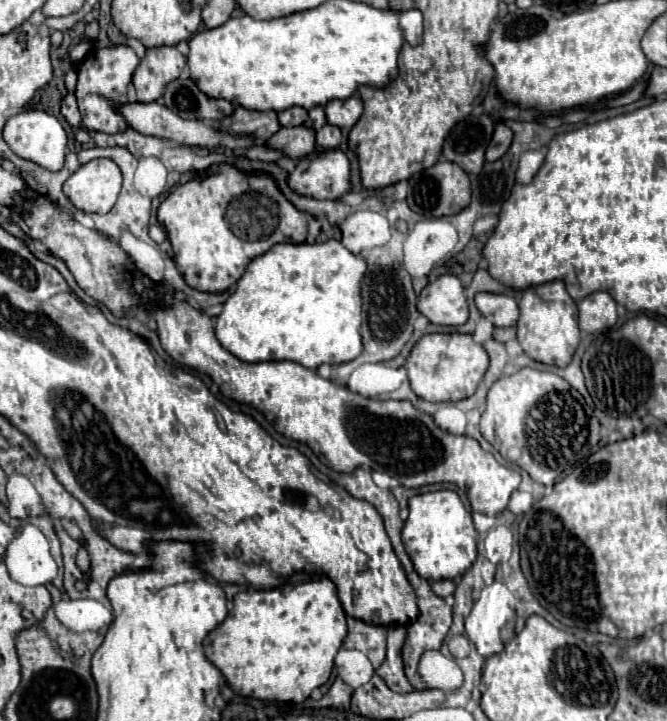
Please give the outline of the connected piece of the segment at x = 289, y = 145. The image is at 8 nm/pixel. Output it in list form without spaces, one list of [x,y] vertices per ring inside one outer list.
[[[305,126],[281,128],[265,142],[265,146],[283,152],[291,160],[301,160],[301,156],[307,156],[315,150],[315,132]]]

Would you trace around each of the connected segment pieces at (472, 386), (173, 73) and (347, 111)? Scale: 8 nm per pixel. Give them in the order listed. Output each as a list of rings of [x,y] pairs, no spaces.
[[[427,334],[411,350],[407,372],[411,390],[427,402],[457,402],[469,398],[481,382],[489,366],[489,356],[481,344],[475,344],[469,334]]]
[[[175,46],[149,48],[133,74],[137,100],[153,102],[161,98],[165,84],[177,80],[183,66],[185,58]]]
[[[357,94],[347,98],[347,100],[331,100],[325,106],[327,122],[333,126],[339,126],[341,130],[353,128],[353,124],[359,120],[361,112],[363,112],[363,104],[361,104],[361,98]]]

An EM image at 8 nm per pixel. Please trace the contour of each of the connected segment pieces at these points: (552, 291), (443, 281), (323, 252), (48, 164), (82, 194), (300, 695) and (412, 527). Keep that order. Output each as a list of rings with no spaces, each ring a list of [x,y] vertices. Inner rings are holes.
[[[561,280],[533,286],[523,292],[519,302],[521,316],[517,320],[517,340],[523,346],[523,352],[535,362],[549,366],[567,366],[579,344],[579,326],[577,326],[577,306],[565,290]]]
[[[443,274],[427,284],[417,300],[417,310],[427,316],[431,324],[459,326],[469,318],[463,284],[453,274]]]
[[[327,240],[321,244],[275,244],[269,252],[265,252],[263,256],[257,256],[249,262],[243,278],[237,282],[235,292],[227,298],[227,302],[223,304],[223,312],[217,316],[215,322],[215,336],[221,342],[223,348],[227,348],[231,354],[235,354],[239,360],[243,362],[281,362],[281,360],[289,360],[289,362],[297,362],[305,368],[317,370],[321,364],[345,364],[355,360],[361,352],[363,352],[363,342],[361,342],[361,334],[359,334],[359,326],[361,326],[361,294],[359,294],[359,282],[361,276],[365,274],[365,260],[361,256],[351,254],[341,242],[337,240]]]
[[[25,110],[21,114],[11,116],[3,126],[3,140],[19,158],[31,160],[51,172],[63,168],[63,158],[67,152],[67,134],[61,122],[45,110]]]
[[[97,158],[75,170],[63,184],[69,202],[89,214],[107,214],[121,190],[121,170],[109,158]]]
[[[305,572],[275,590],[245,590],[235,594],[231,614],[215,626],[203,640],[205,656],[225,676],[229,688],[239,696],[259,698],[269,703],[301,704],[309,698],[313,688],[323,686],[333,670],[333,658],[343,644],[347,632],[345,612],[337,598],[335,584],[325,576],[309,576]]]
[[[453,490],[417,494],[409,500],[409,518],[401,536],[417,574],[429,582],[453,580],[465,574],[477,558],[477,532],[471,514]]]

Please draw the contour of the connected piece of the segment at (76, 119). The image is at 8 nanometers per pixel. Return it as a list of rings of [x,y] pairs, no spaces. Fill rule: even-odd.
[[[75,94],[65,96],[65,100],[61,102],[61,114],[65,116],[65,120],[69,122],[71,128],[81,128],[81,114],[79,114],[79,108],[77,108]]]

